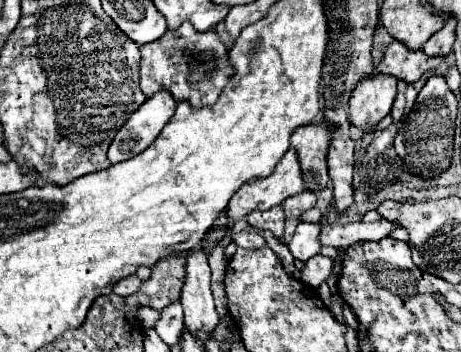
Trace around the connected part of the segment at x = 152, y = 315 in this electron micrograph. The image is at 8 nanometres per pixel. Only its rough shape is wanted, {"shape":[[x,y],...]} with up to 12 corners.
{"shape":[[152,308],[138,310],[144,328],[154,328],[160,312]]}

